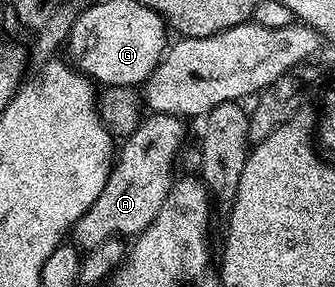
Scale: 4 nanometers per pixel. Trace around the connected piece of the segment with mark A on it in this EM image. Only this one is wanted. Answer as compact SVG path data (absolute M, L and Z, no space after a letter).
M154 112L142 119L135 134L124 137L125 145L116 153L103 194L71 230L72 243L78 249L95 249L113 237L136 238L155 222L155 214L159 214L173 186L173 163L185 144L185 124L180 116Z

